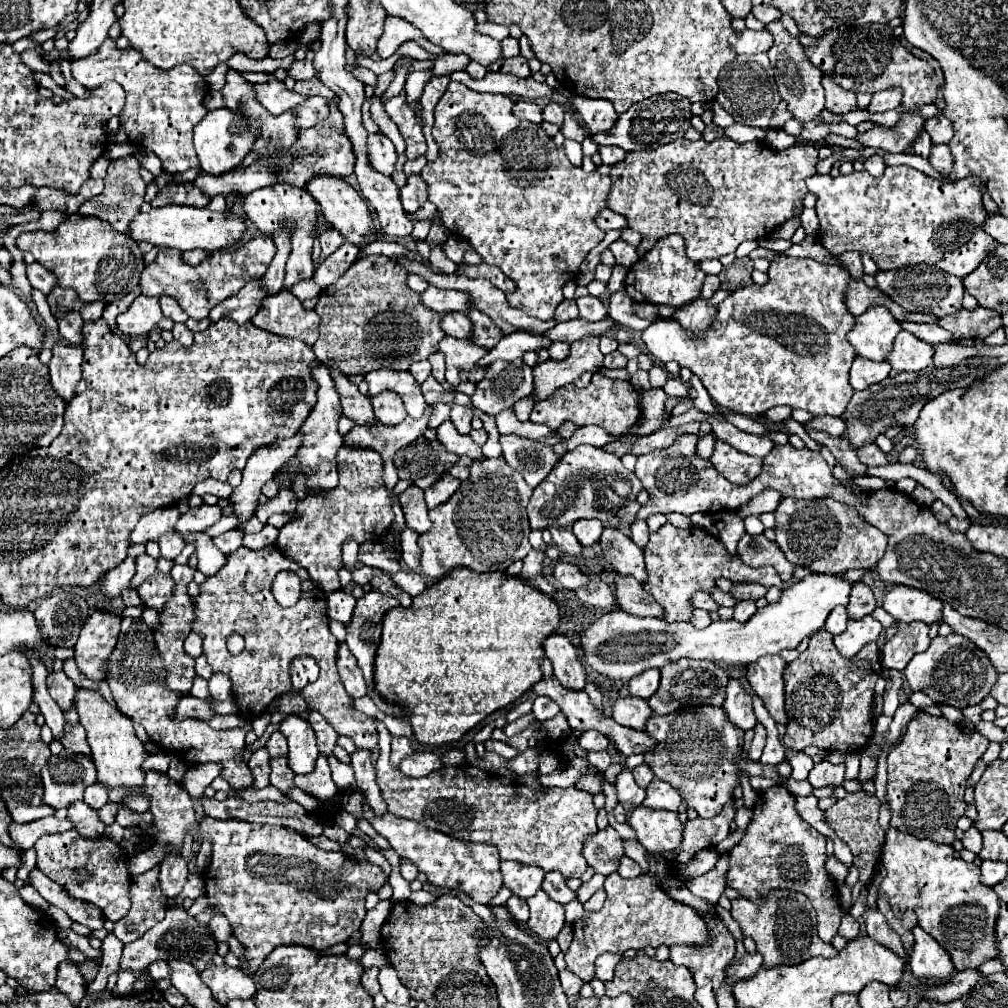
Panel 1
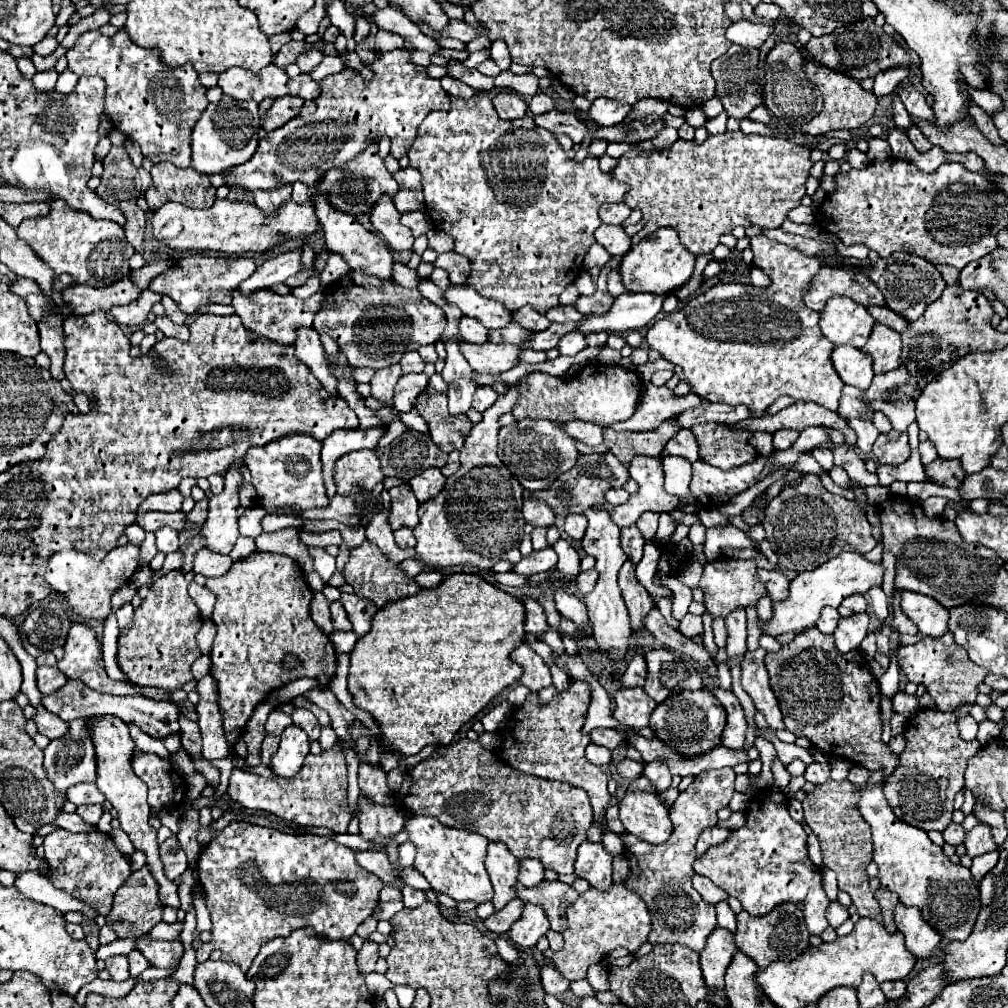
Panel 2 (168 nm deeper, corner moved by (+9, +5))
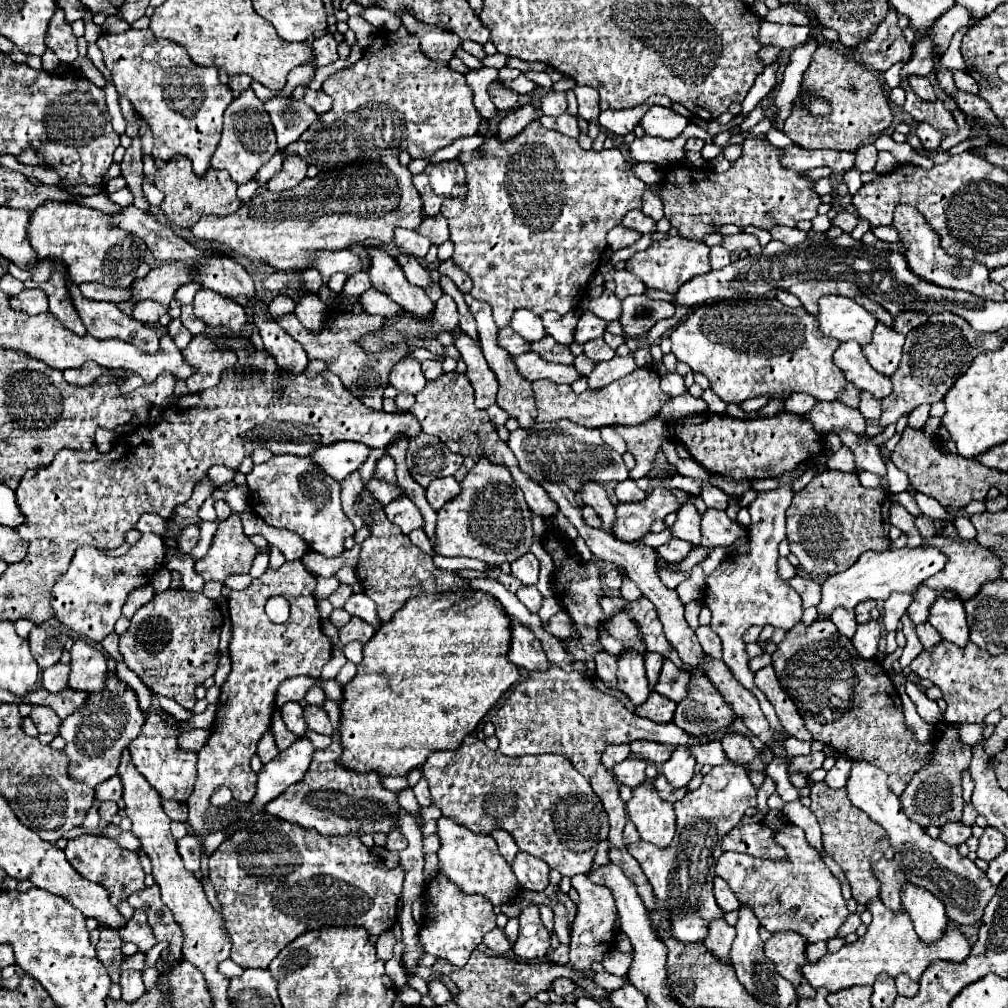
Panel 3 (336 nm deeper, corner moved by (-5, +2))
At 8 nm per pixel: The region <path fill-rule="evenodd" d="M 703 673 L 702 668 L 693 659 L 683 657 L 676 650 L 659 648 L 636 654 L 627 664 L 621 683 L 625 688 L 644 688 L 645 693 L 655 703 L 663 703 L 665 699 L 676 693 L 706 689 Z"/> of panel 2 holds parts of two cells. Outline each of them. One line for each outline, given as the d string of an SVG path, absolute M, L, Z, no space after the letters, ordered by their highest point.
M668 648L643 654L648 668L644 691L655 703L663 703L676 693L706 689L704 672L693 659Z
M643 653L636 654L627 664L627 669L621 679L622 686L625 688L644 688L647 677L647 664Z

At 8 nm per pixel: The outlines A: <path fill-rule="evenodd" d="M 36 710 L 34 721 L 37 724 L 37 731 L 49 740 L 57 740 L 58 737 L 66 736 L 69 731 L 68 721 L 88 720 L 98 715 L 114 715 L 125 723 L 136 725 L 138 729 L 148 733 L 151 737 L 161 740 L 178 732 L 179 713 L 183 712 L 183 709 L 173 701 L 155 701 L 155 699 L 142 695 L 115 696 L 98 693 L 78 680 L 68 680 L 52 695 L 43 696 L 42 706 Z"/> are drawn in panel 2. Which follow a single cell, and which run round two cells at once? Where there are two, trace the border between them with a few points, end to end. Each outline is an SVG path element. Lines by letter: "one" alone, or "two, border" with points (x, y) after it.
A: two, border (42, 706), (55, 714), (67, 721)

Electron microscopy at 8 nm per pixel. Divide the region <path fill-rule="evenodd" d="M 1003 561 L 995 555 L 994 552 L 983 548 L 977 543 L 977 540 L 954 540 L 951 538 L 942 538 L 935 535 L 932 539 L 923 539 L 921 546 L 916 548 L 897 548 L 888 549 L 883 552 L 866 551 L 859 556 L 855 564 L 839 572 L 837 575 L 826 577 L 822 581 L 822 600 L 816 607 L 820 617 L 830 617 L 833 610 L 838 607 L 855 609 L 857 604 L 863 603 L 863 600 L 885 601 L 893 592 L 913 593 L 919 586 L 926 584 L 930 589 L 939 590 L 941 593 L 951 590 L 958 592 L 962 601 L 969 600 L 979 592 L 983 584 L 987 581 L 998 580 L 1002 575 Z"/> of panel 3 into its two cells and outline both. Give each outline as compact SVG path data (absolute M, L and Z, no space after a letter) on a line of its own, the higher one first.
M935 535L930 540L923 539L922 545L935 545L948 556L948 562L944 568L926 581L925 584L930 589L939 590L941 593L948 590L958 592L960 599L966 601L975 596L975 593L979 592L985 582L998 580L1002 576L1003 561L994 552L978 544L977 540L959 539L957 541Z
M921 545L916 548L903 546L883 552L863 552L847 570L826 577L822 581L822 600L816 610L820 617L830 617L833 610L838 607L855 609L863 600L885 601L893 592L913 593L931 576L943 569L947 562L946 553L935 545Z

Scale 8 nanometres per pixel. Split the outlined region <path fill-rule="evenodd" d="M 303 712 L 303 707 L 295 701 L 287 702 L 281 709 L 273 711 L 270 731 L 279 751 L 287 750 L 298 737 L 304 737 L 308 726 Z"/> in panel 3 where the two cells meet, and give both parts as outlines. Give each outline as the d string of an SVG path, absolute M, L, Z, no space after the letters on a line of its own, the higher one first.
M287 702L287 704L281 707L280 711L288 730L297 735L297 737L304 737L308 726L304 720L304 709L299 705L299 702Z
M280 709L273 711L270 731L273 734L279 751L287 750L287 748L291 747L291 744L298 740L297 735L293 734L285 726Z

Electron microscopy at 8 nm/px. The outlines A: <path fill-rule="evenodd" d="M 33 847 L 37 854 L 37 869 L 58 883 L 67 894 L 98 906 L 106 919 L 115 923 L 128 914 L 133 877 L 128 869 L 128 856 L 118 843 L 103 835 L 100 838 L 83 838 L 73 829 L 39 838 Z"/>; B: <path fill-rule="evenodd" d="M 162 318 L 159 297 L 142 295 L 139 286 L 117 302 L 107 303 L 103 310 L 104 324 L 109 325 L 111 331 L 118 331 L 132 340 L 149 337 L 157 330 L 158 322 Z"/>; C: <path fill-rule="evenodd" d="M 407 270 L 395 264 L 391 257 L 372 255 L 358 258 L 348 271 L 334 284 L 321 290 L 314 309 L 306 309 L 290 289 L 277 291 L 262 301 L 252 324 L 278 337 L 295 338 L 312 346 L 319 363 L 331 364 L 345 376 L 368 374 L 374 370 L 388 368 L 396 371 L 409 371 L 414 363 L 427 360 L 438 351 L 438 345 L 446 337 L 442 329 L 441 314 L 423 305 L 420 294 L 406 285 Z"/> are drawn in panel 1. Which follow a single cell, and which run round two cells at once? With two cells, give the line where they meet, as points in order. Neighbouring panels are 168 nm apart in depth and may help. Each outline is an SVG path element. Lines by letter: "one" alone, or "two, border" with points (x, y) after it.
A: one
B: two, border (141, 295), (115, 319), (117, 330)
C: two, border (314, 309), (319, 322), (318, 337), (313, 346)

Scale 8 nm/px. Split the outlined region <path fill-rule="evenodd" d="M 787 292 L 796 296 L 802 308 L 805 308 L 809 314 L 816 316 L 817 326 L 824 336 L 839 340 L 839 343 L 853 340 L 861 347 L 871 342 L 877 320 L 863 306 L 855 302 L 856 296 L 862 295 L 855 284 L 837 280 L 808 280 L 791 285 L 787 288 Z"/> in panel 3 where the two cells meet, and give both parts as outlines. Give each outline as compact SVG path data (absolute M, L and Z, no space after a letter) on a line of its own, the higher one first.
M808 280L797 282L797 284L787 288L787 292L796 296L800 300L802 308L805 308L812 316L816 316L816 313L818 313L820 296L839 295L855 299L856 296L862 295L859 287L856 287L855 284L837 280Z
M825 295L819 297L816 323L824 336L839 343L853 340L863 347L871 342L877 320L854 298Z

